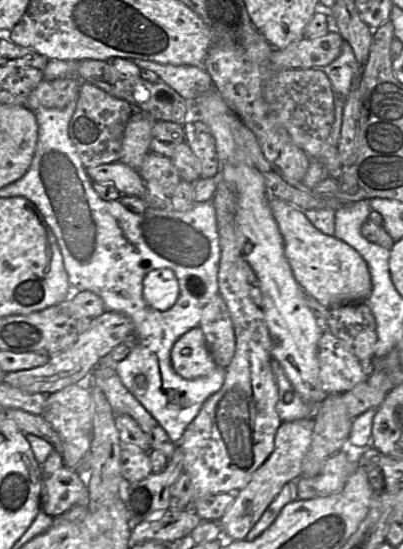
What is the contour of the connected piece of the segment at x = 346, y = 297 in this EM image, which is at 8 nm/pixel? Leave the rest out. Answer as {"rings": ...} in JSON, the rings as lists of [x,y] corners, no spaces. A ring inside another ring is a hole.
{"rings":[[[270,196],[269,206],[284,242],[284,253],[298,284],[323,306],[333,308],[366,301],[372,291],[368,265],[362,256],[342,240],[315,228],[302,210]]]}

